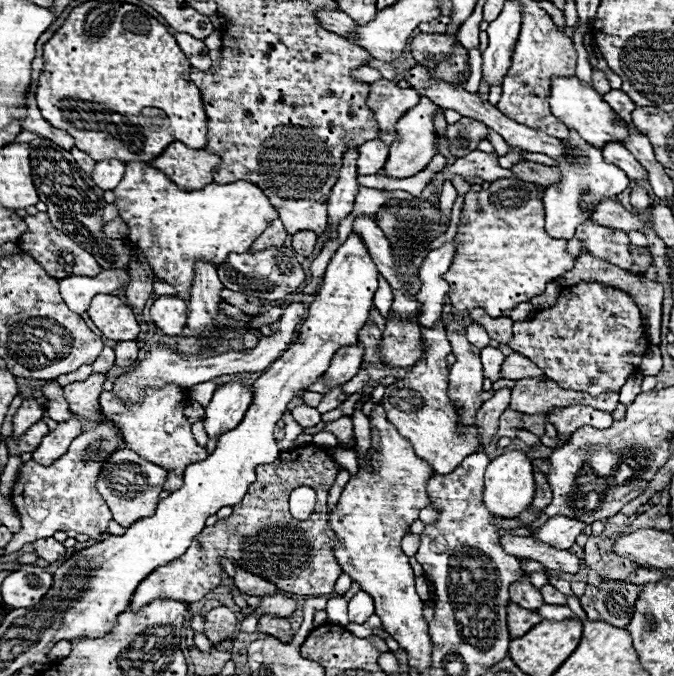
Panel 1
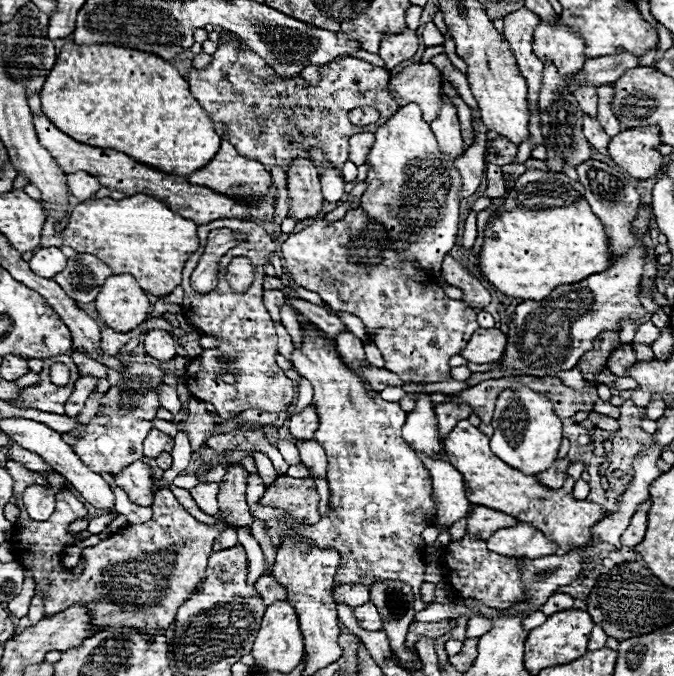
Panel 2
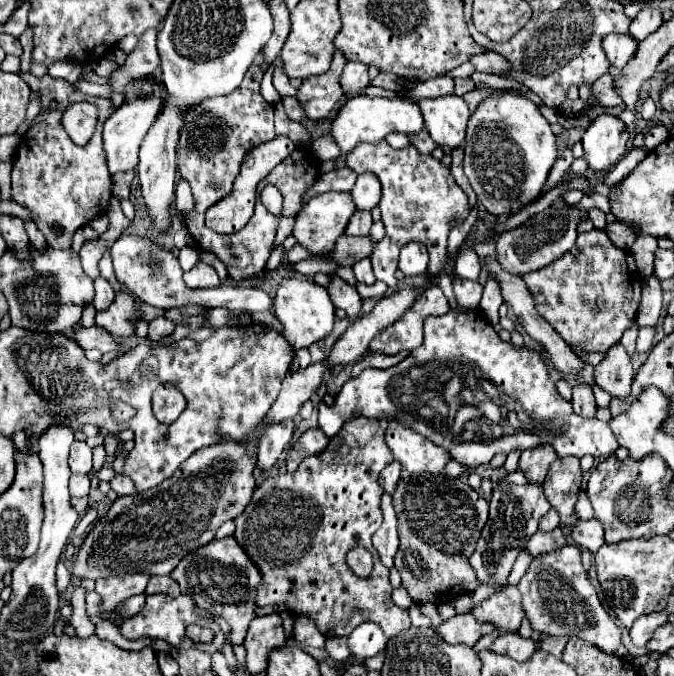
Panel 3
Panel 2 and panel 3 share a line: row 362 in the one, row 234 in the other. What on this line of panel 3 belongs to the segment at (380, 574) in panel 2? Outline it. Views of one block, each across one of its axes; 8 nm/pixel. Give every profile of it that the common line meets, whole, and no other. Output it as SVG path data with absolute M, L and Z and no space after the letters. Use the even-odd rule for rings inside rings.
M326 192L316 198L312 198L296 216L294 224L294 238L300 246L308 248L312 254L324 256L334 250L336 240L344 234L350 216L356 212L356 204L348 192Z

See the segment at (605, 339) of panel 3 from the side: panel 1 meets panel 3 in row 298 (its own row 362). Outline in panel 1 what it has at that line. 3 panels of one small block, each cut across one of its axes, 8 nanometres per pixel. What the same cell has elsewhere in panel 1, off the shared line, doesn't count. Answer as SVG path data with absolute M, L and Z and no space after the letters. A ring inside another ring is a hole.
M580 282L574 286L562 288L558 302L542 312L536 312L532 320L514 322L514 338L508 344L514 352L524 354L536 362L544 370L548 378L568 386L572 390L586 390L588 394L602 394L604 390L620 390L628 376L632 376L640 360L648 348L648 340L644 340L644 326L642 316L632 300L624 290L618 290L608 284L600 282Z

